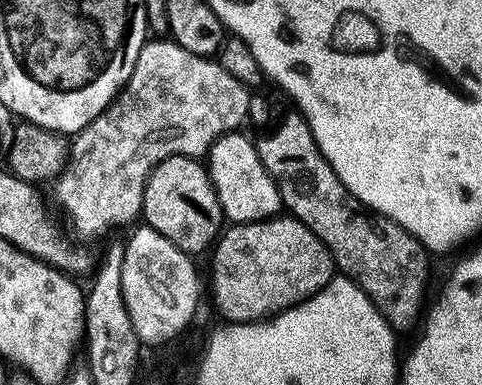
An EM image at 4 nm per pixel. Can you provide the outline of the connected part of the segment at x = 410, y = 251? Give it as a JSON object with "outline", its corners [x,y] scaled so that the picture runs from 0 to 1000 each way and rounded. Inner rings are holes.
{"outline":[[[610,288],[604,296],[604,304],[575,317],[577,338],[571,345],[554,343],[554,356],[546,366],[533,369],[535,397],[544,405],[548,434],[585,509],[591,551],[600,561],[612,564],[622,579],[631,579],[631,590],[639,590],[639,600],[647,600],[683,642],[687,662],[693,665],[699,706],[707,717],[724,719],[753,751],[763,766],[763,777],[772,777],[772,787],[820,860],[851,855],[859,842],[865,847],[871,834],[867,800],[876,790],[880,790],[878,795],[886,790],[884,748],[892,740],[890,673],[894,675],[894,670],[888,665],[888,652],[855,608],[838,600],[838,590],[813,579],[813,569],[793,564],[784,553],[770,553],[759,535],[734,514],[722,496],[722,486],[714,486],[714,475],[705,475],[697,444],[689,444],[680,413],[672,413],[656,361],[624,294]]]}

